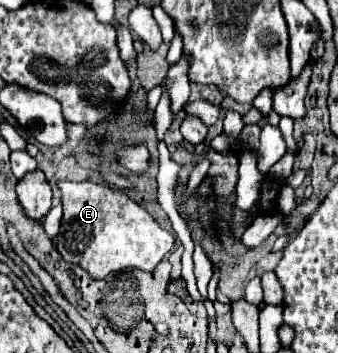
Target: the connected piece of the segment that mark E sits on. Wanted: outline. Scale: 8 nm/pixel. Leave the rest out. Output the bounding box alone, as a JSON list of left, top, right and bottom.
[56,179,174,279]

